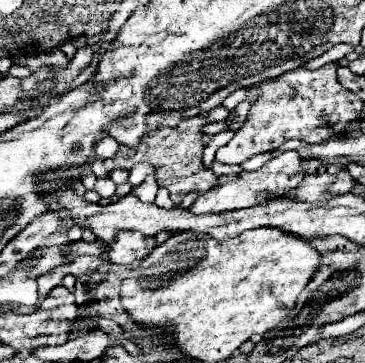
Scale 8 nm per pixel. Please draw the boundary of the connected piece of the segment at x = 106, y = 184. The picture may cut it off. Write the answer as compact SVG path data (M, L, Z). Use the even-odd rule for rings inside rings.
M105 177L105 179L97 179L97 183L95 183L95 191L97 191L103 199L109 199L109 197L115 195L115 183L113 183L109 177Z

